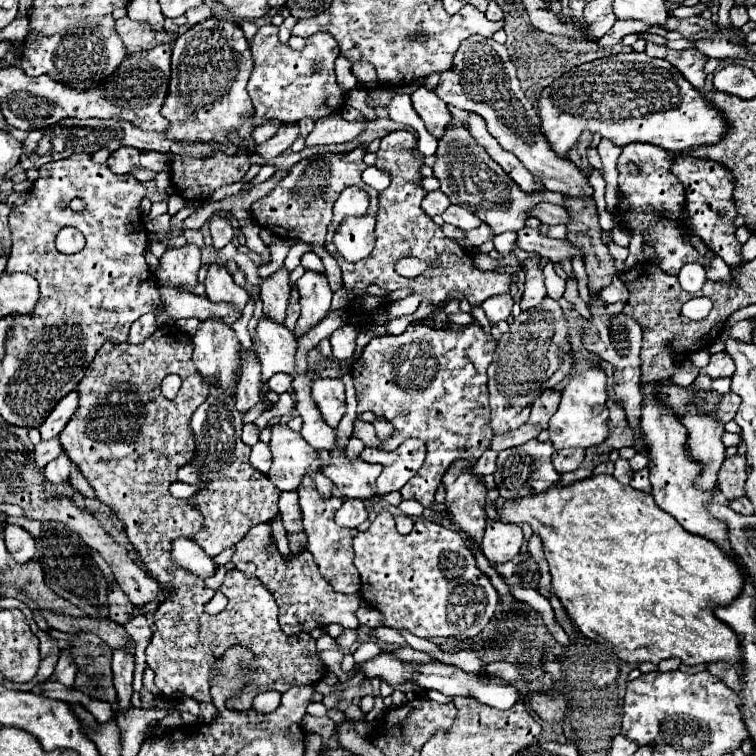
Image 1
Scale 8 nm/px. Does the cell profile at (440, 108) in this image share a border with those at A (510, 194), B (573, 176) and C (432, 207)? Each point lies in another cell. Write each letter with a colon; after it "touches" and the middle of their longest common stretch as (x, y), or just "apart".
A: touches (445, 128)
B: touches (440, 97)
C: apart

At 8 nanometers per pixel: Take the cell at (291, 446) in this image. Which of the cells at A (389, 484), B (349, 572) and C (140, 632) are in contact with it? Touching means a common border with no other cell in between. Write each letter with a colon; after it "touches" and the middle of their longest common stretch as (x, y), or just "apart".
A: apart
B: touches (315, 486)
C: apart

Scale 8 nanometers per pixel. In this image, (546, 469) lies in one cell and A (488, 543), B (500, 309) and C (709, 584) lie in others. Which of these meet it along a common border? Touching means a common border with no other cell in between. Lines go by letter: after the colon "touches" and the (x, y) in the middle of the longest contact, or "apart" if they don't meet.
A: apart
B: apart
C: touches (531, 495)

